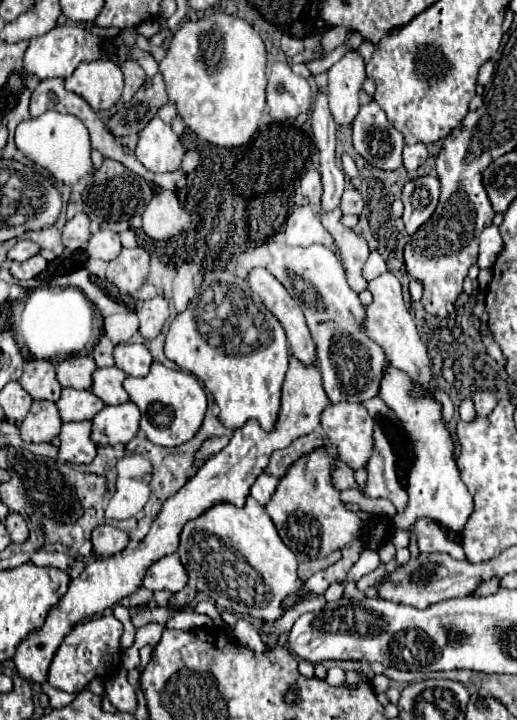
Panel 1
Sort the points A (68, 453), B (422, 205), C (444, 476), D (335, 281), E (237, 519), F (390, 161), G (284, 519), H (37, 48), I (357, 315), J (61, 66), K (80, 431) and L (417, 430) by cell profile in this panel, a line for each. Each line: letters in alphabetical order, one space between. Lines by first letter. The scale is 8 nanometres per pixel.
A K
B
C L
D I
E
F
G
H J

